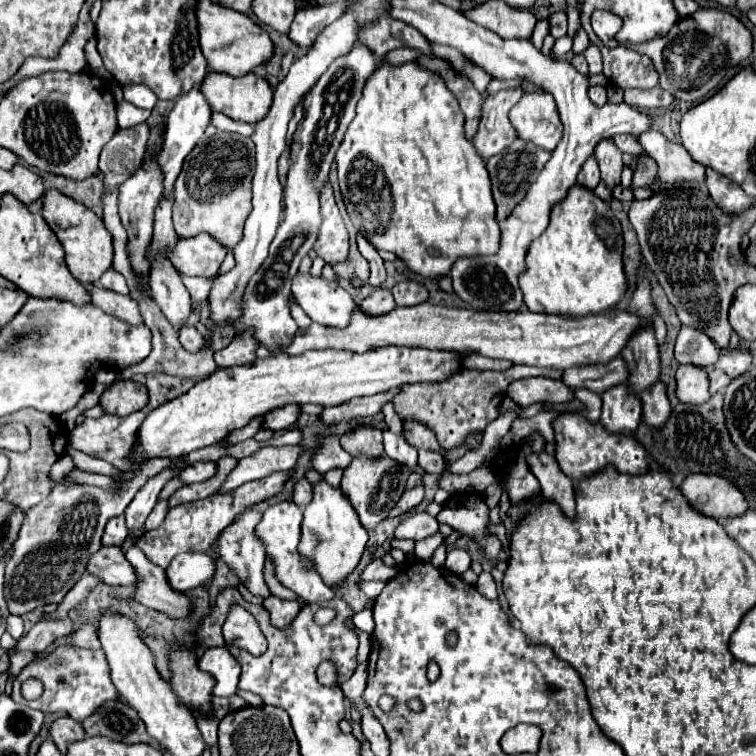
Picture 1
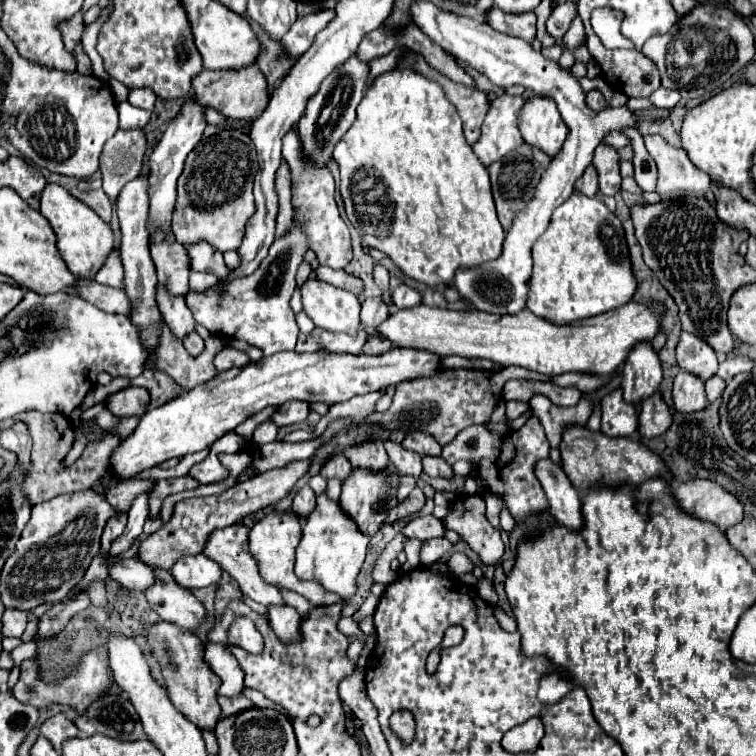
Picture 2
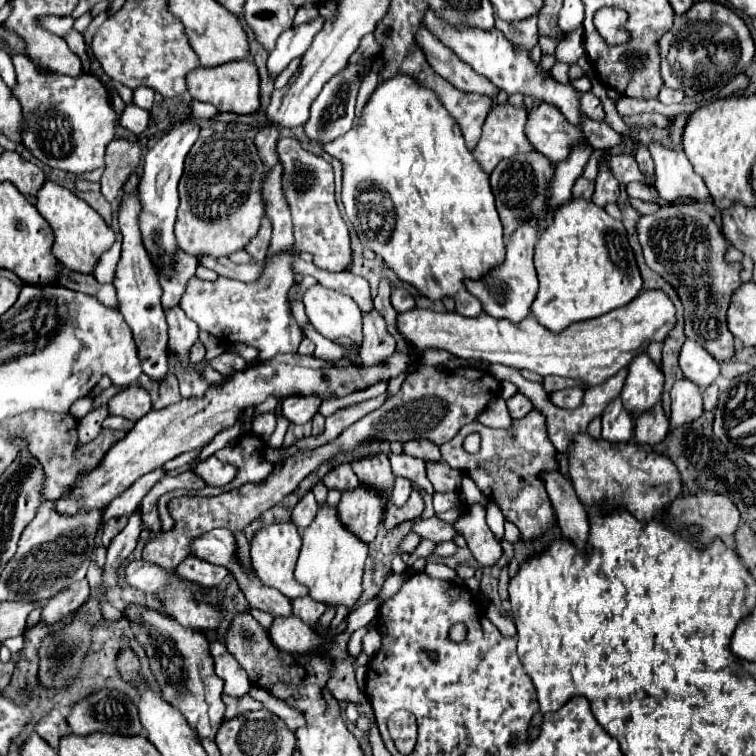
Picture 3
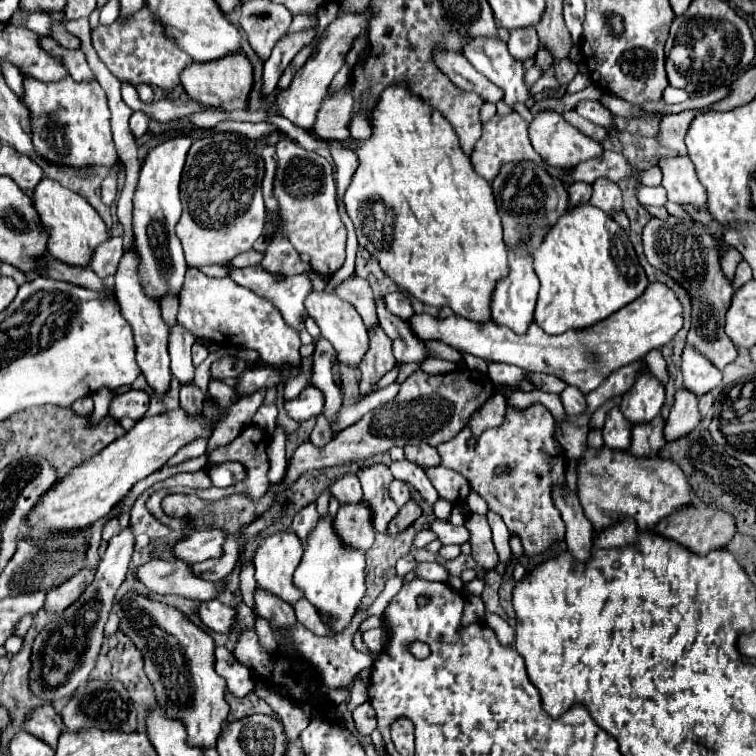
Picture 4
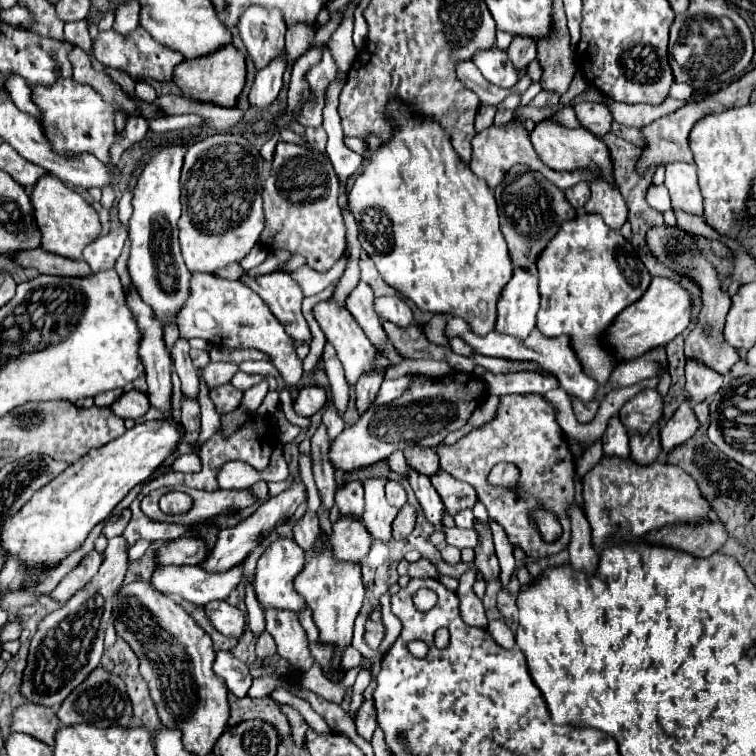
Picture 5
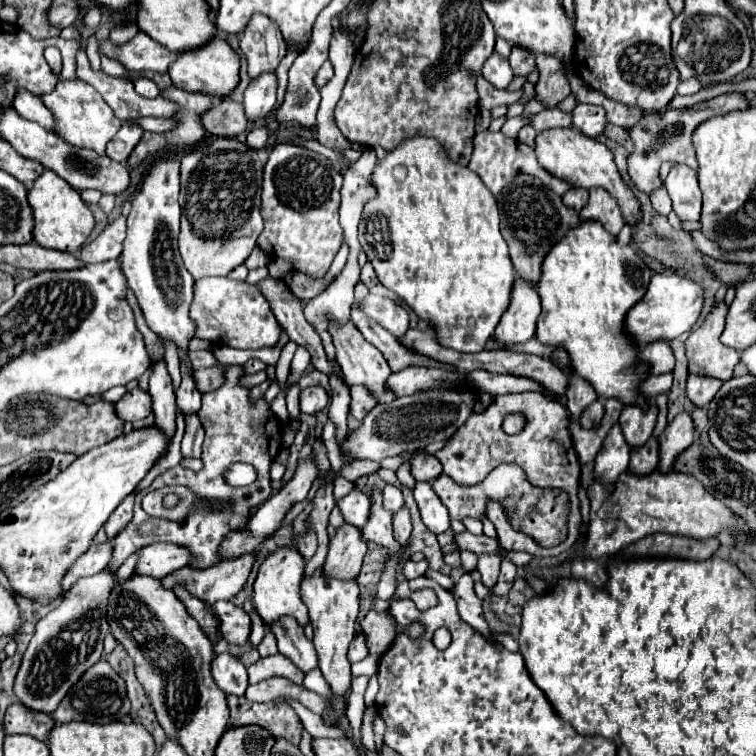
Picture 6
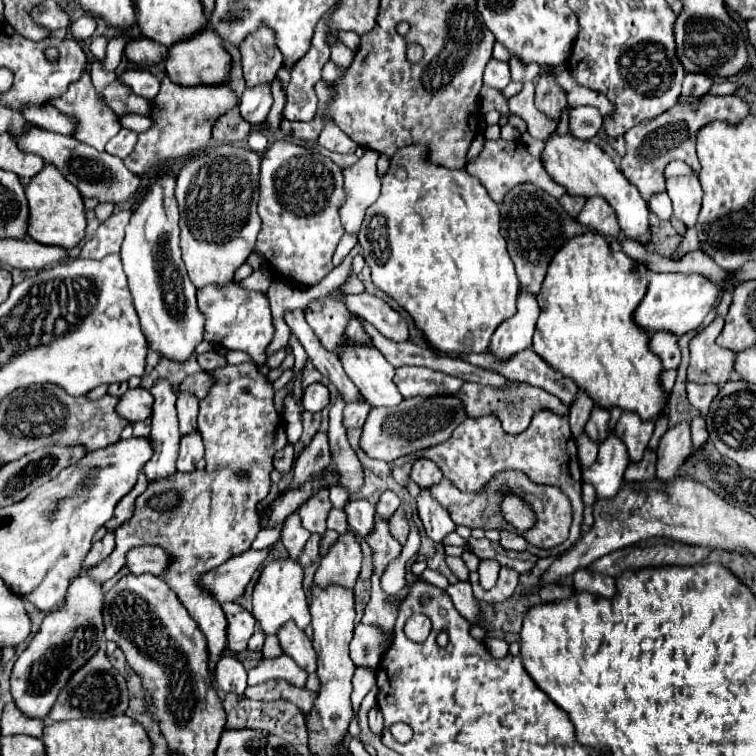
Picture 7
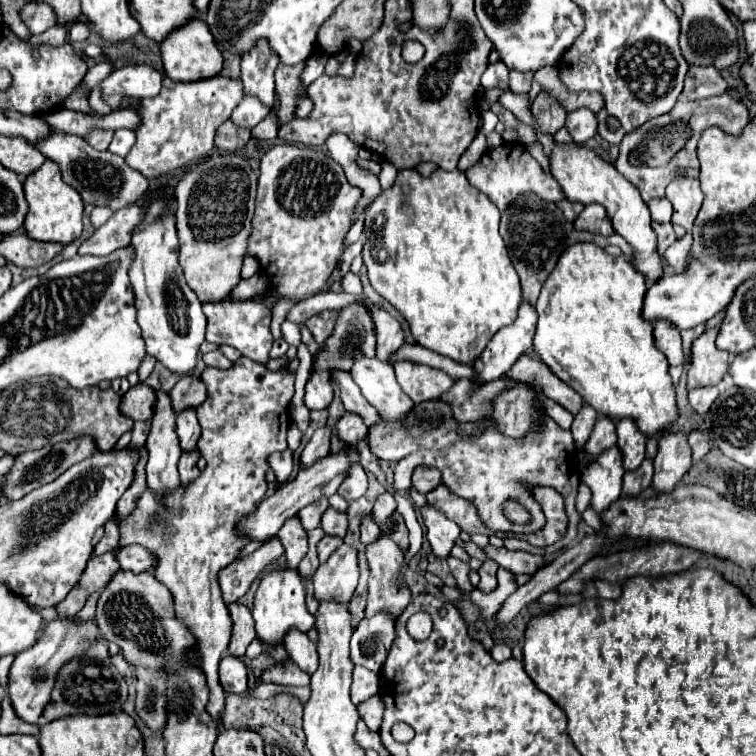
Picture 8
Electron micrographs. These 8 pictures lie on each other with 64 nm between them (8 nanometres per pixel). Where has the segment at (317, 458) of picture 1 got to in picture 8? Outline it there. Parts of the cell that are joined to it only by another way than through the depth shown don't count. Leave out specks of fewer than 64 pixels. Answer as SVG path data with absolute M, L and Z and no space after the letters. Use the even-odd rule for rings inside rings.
M364 514L362 516L362 522L360 522L360 534L362 534L362 544L370 544L372 540L376 540L380 536L380 528L378 524L374 524L374 518L370 514Z

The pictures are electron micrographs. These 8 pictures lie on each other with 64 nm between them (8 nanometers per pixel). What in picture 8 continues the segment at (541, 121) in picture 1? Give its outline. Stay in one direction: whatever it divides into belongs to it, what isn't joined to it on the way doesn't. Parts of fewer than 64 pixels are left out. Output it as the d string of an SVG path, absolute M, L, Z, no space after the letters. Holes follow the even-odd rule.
M554 142L554 148L550 152L550 174L562 186L570 202L582 202L582 204L598 202L606 208L614 230L620 236L624 236L626 242L634 248L632 262L646 276L650 284L664 274L662 264L660 264L660 254L656 252L656 234L650 226L648 206L640 198L638 188L634 188L634 184L630 184L610 162L602 160L592 148L586 148L582 144Z

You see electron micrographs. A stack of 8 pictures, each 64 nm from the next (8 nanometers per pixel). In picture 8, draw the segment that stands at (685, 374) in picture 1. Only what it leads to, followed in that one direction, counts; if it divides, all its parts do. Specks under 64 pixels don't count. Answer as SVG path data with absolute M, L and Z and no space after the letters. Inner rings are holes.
M666 432L658 444L654 458L654 482L660 492L670 492L682 480L684 472L692 466L692 452L686 432Z

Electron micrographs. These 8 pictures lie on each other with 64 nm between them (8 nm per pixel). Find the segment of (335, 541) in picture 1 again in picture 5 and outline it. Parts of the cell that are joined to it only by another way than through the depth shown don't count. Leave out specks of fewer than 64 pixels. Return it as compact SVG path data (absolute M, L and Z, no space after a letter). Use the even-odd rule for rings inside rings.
M320 530L310 558L306 560L302 572L294 578L294 588L306 600L306 604L312 608L314 622L320 628L318 642L334 644L334 652L336 652L334 668L338 668L340 654L352 642L354 620L356 620L356 616L360 612L360 606L362 606L362 600L364 600L364 584L362 584L360 564L336 560L334 554L332 554L330 536L324 530ZM320 544L324 544L324 548Z

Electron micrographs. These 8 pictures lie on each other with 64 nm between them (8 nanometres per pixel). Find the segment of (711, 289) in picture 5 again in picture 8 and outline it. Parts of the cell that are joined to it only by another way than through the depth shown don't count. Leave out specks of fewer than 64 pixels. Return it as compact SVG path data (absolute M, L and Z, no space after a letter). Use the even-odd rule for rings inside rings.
M718 328L706 330L700 338L692 344L692 362L688 370L688 388L702 388L702 386L716 386L724 378L730 366L730 354L718 350L714 340Z

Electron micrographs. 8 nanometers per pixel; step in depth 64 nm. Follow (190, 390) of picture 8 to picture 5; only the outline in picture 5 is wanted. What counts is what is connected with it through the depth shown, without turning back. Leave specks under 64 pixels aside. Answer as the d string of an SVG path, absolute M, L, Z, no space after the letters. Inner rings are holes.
M226 362L208 364L206 368L200 370L200 374L206 380L208 388L214 388L214 386L220 386L220 384L230 382L236 372L238 372L238 366L236 364L226 364Z

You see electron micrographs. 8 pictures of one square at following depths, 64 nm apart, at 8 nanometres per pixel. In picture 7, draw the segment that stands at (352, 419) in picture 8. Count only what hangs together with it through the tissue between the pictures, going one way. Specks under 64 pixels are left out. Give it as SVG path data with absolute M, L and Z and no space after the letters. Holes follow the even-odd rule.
M366 400L354 402L354 404L346 404L344 408L344 426L346 428L362 428L366 422L366 416L370 412L370 404L366 404Z

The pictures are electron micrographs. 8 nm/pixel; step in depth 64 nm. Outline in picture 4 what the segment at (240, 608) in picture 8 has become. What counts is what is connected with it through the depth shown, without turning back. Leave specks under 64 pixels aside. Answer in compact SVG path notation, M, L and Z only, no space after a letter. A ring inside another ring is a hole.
M210 600L210 602L202 602L198 606L198 618L202 620L204 626L208 626L214 632L228 632L230 626L234 624L234 608L218 602L218 600Z

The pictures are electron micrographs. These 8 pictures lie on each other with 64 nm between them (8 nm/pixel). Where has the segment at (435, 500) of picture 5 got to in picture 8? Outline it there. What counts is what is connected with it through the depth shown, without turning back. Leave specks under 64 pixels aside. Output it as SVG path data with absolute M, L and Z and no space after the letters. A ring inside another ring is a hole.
M424 504L420 508L420 516L426 526L426 538L432 546L434 556L438 558L448 558L450 548L454 546L454 540L460 534L458 524L454 524L450 518L444 516L444 512L438 512L432 504Z

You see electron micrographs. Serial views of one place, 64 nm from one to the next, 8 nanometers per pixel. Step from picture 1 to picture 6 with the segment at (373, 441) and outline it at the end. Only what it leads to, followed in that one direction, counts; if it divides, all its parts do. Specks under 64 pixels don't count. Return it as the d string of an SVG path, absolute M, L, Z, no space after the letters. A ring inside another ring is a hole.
M370 490L370 520L366 522L366 528L362 528L362 534L366 540L386 546L390 552L396 552L400 544L392 536L392 516L394 512L386 512L386 508L382 506L382 490Z

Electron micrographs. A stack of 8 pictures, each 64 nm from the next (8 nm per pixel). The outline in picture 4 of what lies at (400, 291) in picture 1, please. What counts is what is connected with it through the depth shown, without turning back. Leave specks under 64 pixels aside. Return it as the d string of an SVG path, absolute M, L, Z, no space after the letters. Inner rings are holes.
M392 292L392 294L386 294L384 298L388 310L396 316L400 316L402 320L408 320L410 314L414 314L412 310L412 304L410 304L410 298L406 298L404 292Z

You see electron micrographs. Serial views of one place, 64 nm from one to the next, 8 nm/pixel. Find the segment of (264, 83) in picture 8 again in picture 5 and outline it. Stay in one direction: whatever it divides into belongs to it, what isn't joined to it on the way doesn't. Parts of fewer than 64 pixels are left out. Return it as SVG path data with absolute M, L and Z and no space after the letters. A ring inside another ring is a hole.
M258 4L250 6L240 16L238 30L258 70L284 50L286 22L278 8L262 8Z

